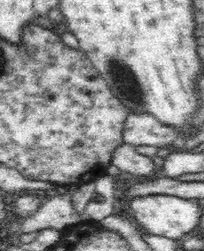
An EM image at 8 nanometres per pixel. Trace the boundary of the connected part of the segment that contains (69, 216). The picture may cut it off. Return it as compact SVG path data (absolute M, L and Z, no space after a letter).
M75 187L64 195L53 194L44 199L39 209L30 216L23 217L21 221L21 233L31 233L43 229L53 229L60 233L82 223L82 217L71 204L71 195L75 193Z

